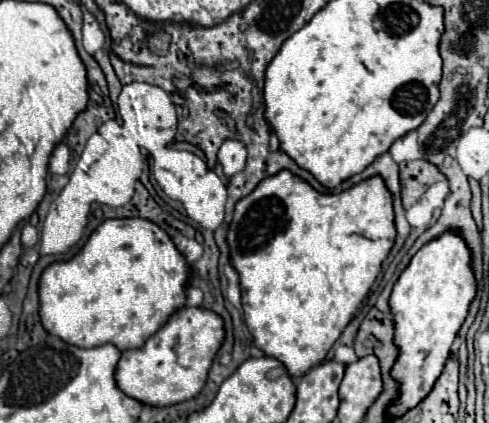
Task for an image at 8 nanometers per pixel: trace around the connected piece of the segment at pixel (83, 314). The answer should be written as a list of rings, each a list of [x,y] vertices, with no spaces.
[[[106,219],[104,223],[98,225],[98,229],[88,237],[86,245],[70,259],[70,261],[62,261],[62,263],[52,263],[40,277],[40,319],[44,329],[50,335],[58,335],[64,341],[70,341],[72,345],[78,347],[96,347],[96,345],[104,345],[104,343],[114,343],[118,349],[126,351],[126,349],[138,349],[146,343],[146,337],[154,335],[168,319],[172,313],[176,313],[184,303],[186,303],[186,285],[190,279],[190,265],[184,259],[184,255],[176,249],[176,245],[172,243],[170,235],[160,229],[158,225],[154,225],[152,221],[146,219]]]

